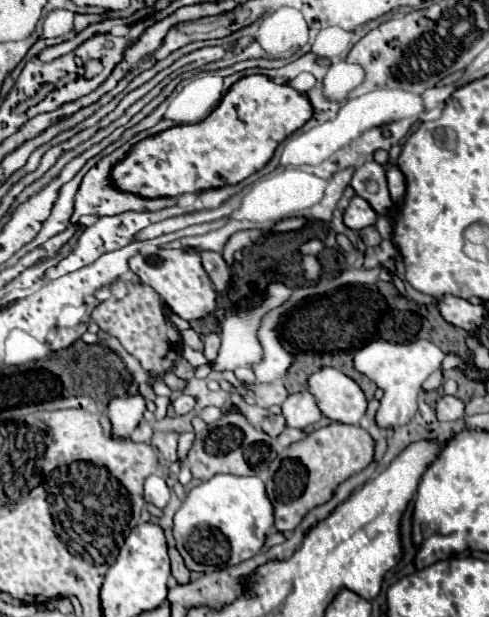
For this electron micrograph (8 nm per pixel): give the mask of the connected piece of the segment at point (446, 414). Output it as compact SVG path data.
M443 395L437 401L437 419L439 421L457 421L461 417L465 417L465 403L461 399Z

